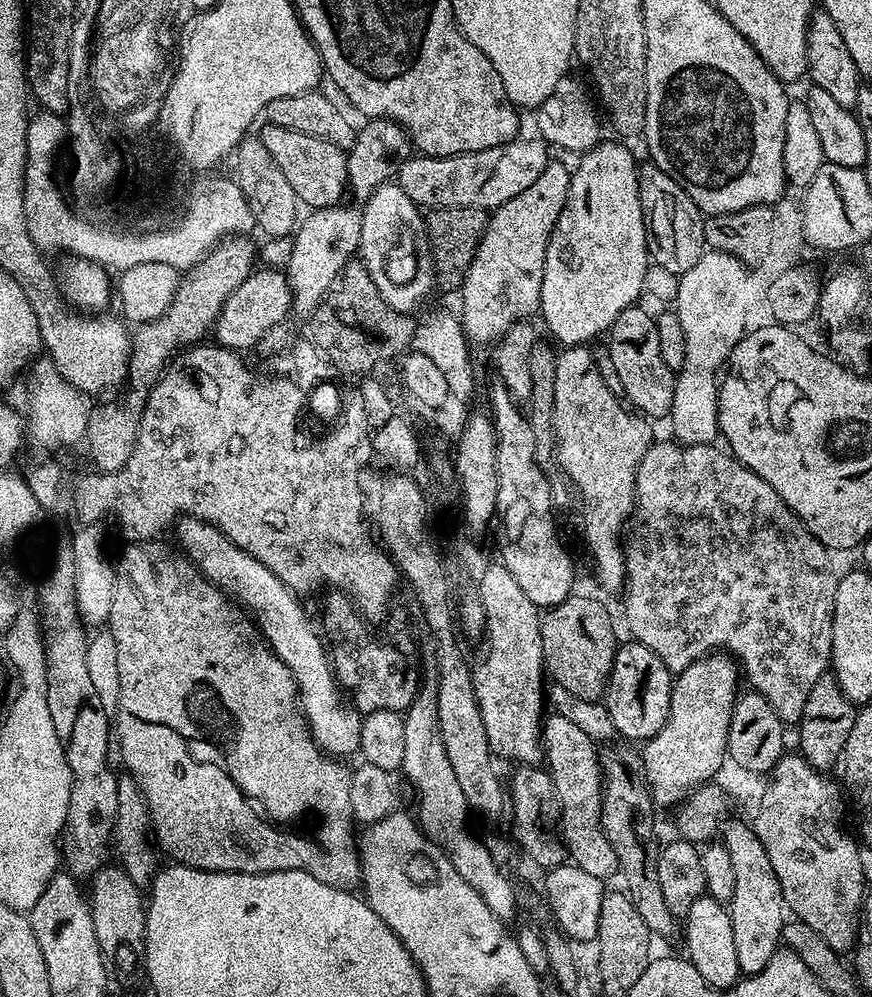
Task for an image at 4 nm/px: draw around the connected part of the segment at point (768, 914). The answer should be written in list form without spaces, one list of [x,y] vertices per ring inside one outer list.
[[[731,820],[723,825],[722,843],[730,850],[730,862],[734,862],[734,894],[730,901],[734,947],[741,973],[753,976],[764,969],[781,947],[786,905],[780,879],[774,874],[774,866],[770,866],[770,854],[766,854],[766,846],[762,846],[755,827],[749,821],[747,824],[744,820]]]

